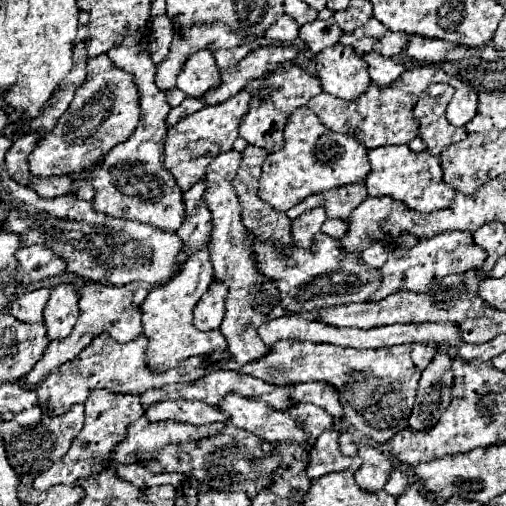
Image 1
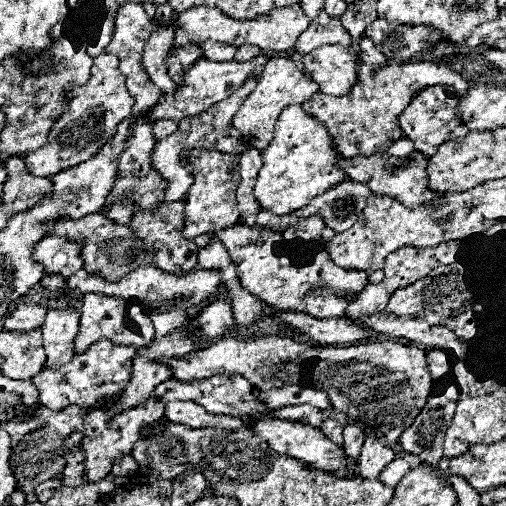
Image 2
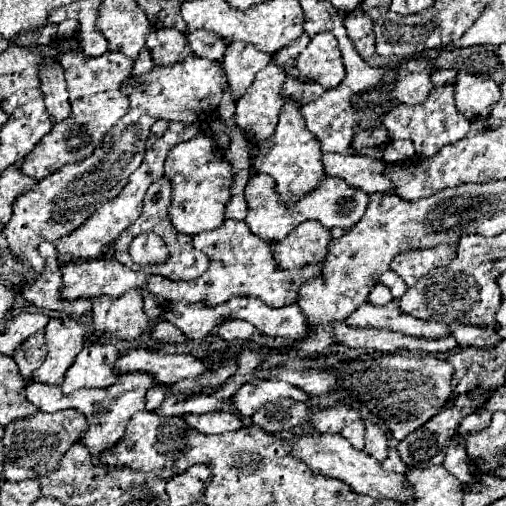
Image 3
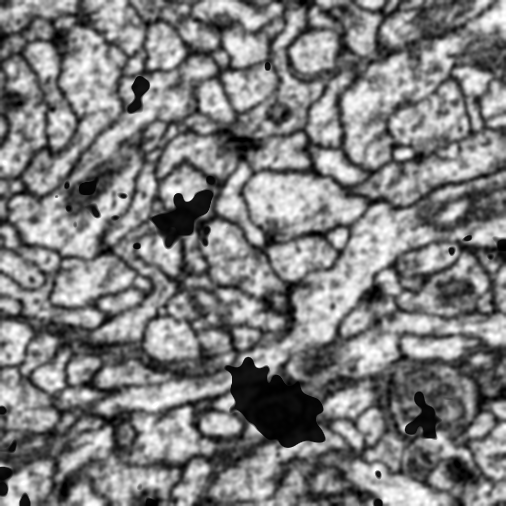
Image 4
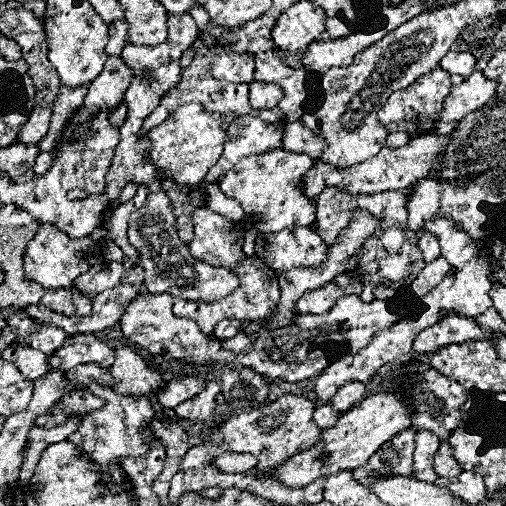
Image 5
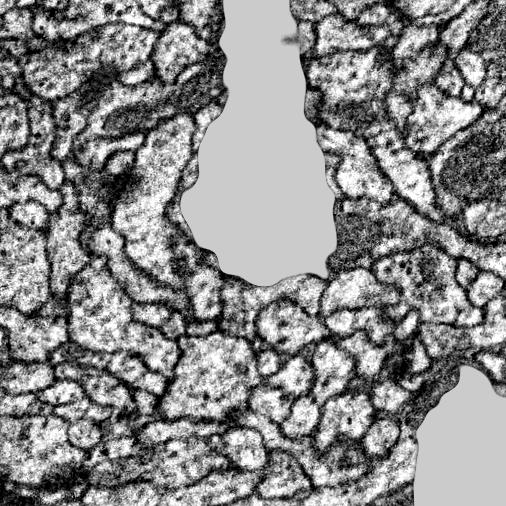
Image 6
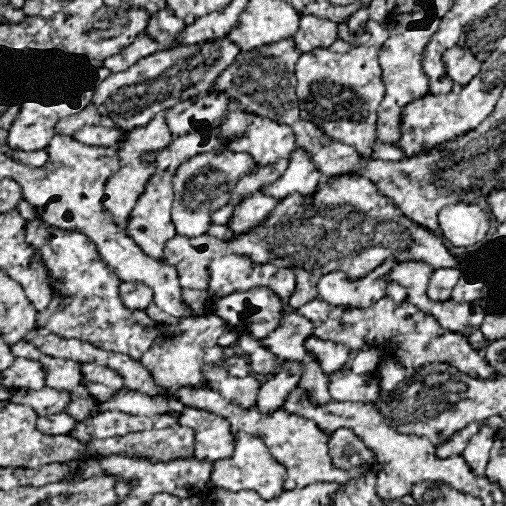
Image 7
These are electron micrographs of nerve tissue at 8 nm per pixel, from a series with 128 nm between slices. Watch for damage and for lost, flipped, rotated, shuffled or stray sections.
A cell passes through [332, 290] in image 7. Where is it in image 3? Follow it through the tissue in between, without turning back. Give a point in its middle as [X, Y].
[307, 243]

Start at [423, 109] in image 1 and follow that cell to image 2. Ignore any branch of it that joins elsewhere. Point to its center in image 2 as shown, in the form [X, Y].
[430, 122]

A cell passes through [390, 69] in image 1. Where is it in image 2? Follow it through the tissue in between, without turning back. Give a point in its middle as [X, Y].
[369, 53]

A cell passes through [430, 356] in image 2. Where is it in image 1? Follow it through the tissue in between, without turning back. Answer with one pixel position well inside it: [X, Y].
[421, 354]

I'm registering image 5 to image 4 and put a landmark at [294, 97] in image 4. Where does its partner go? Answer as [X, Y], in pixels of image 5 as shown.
[281, 80]

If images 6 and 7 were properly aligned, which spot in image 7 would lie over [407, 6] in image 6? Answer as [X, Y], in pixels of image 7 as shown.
[399, 5]

